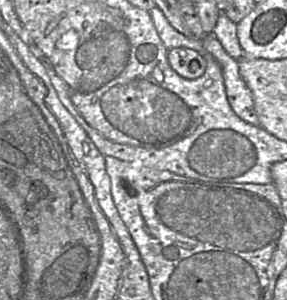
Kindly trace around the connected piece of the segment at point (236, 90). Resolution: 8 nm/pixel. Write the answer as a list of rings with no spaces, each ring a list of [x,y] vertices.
[[[206,35],[202,42],[204,49],[221,67],[227,100],[232,110],[243,121],[259,126],[253,95],[240,75],[238,60],[225,51],[214,35]]]

